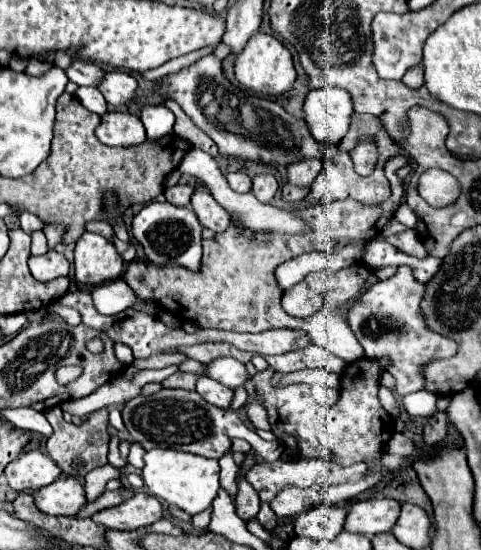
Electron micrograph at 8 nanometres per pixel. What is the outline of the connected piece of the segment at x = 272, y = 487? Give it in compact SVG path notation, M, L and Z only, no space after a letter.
M297 458L291 462L257 462L245 476L245 480L257 490L261 502L271 504L271 500L287 486L295 486L295 488L311 488L315 484L343 484L343 482L357 482L365 476L365 464L353 464L353 466L339 466L331 460L321 460L321 458Z

